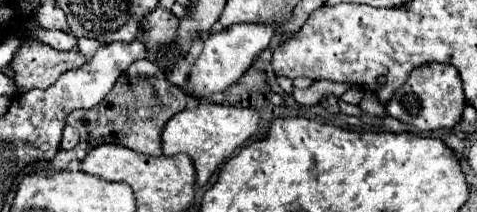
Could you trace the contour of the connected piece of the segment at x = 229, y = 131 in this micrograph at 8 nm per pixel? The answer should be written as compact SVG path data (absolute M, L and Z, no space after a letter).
M199 103L193 109L185 109L179 115L173 115L167 125L163 127L163 155L175 155L175 153L187 153L195 165L195 183L201 187L209 181L209 177L229 159L235 155L235 151L259 129L259 113L255 109L243 109L243 107L227 107L217 103Z

